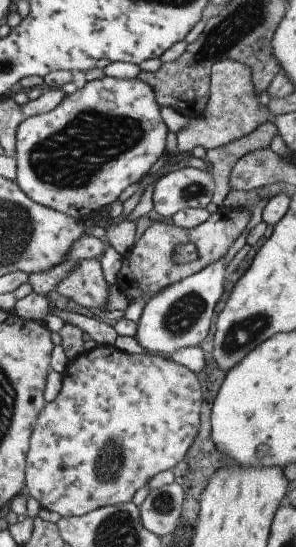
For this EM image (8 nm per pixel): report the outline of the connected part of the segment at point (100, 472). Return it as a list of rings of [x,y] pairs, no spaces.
[[[100,346],[88,351],[83,351],[67,363],[61,375],[61,387],[54,400],[45,403],[38,413],[36,422],[30,432],[28,440],[28,450],[25,456],[25,488],[24,492],[38,502],[40,508],[46,508],[63,516],[82,516],[98,507],[130,503],[132,494],[142,488],[152,476],[173,468],[184,458],[192,440],[196,436],[197,428],[200,424],[200,404],[203,392],[196,379],[196,374],[192,374],[188,368],[178,366],[172,359],[164,358],[155,354],[140,353],[127,354],[114,347]]]

